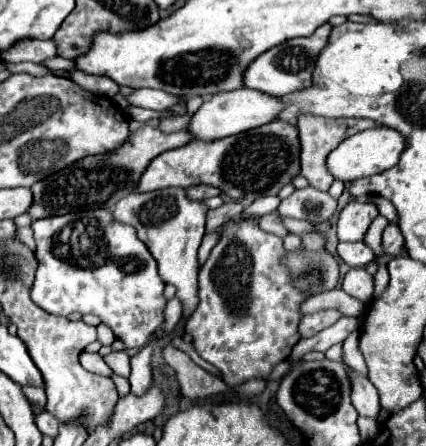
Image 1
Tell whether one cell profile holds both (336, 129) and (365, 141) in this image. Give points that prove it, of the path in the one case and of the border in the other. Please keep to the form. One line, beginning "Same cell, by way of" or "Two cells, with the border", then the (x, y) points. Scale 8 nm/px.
Two cells, with the border (335, 179), (325, 169), (328, 154), (344, 140), (350, 138), (350, 136), (381, 126)

